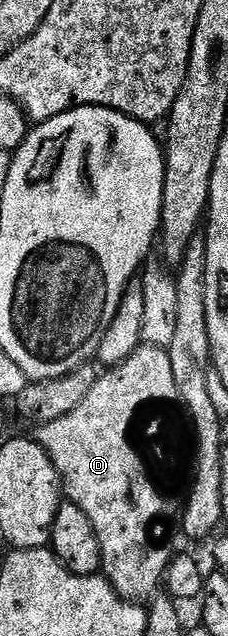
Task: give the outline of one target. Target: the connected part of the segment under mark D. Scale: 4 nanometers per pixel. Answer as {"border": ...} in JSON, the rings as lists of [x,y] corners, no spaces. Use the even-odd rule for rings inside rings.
{"border":[[[143,345],[127,361],[98,377],[91,393],[67,417],[36,428],[37,444],[49,454],[61,474],[64,498],[91,517],[95,537],[99,537],[101,571],[122,599],[149,601],[158,594],[157,586],[162,586],[175,556],[173,542],[182,538],[185,501],[195,474],[195,443],[188,426],[173,426],[186,419],[168,350]]]}

